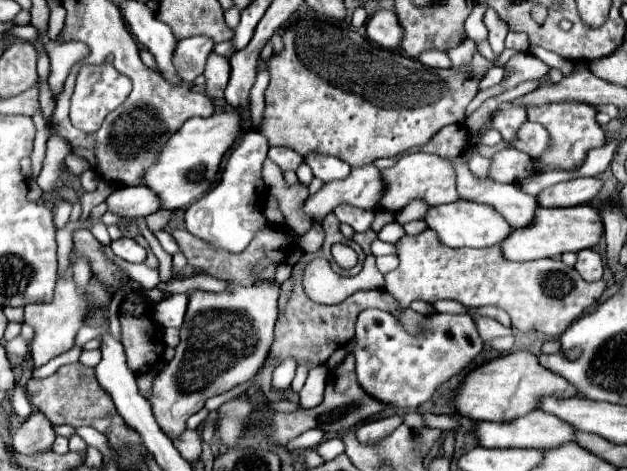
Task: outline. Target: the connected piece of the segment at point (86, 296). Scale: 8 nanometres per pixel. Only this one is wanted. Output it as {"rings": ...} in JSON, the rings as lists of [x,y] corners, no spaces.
{"rings":[[[71,269],[65,275],[59,275],[57,287],[55,287],[55,297],[51,303],[41,303],[41,305],[27,305],[25,307],[25,323],[29,323],[35,329],[35,339],[31,341],[31,357],[35,361],[35,367],[45,365],[49,359],[69,351],[75,341],[75,333],[83,325],[83,317],[91,307],[107,307],[109,305],[109,293],[107,289],[93,277],[89,287],[85,291],[77,291],[75,281],[71,277]]]}

